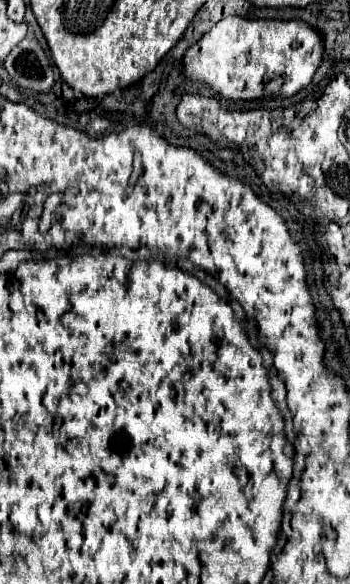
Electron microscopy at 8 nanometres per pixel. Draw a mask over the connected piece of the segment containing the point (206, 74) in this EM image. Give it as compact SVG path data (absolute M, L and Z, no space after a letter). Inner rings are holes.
M225 17L185 53L183 67L189 79L201 81L209 85L213 95L229 97L233 101L261 99L263 95L291 97L313 81L313 75L323 61L323 53L323 37L305 21ZM279 81L281 89L271 91L269 85Z

